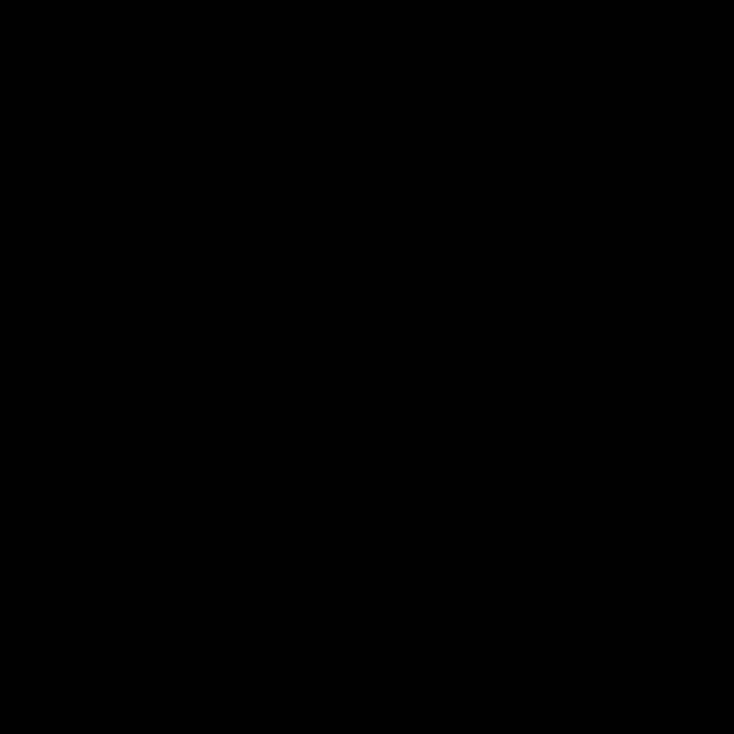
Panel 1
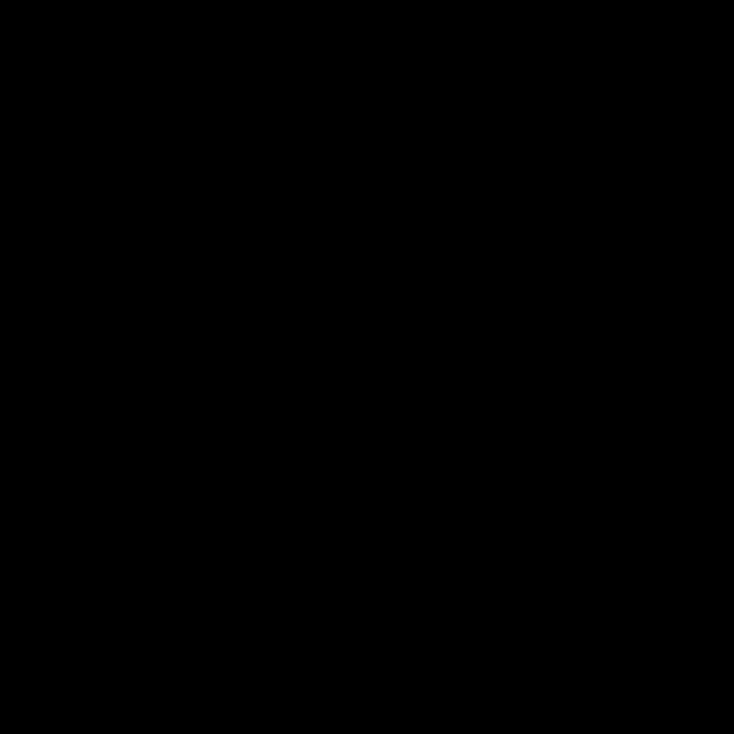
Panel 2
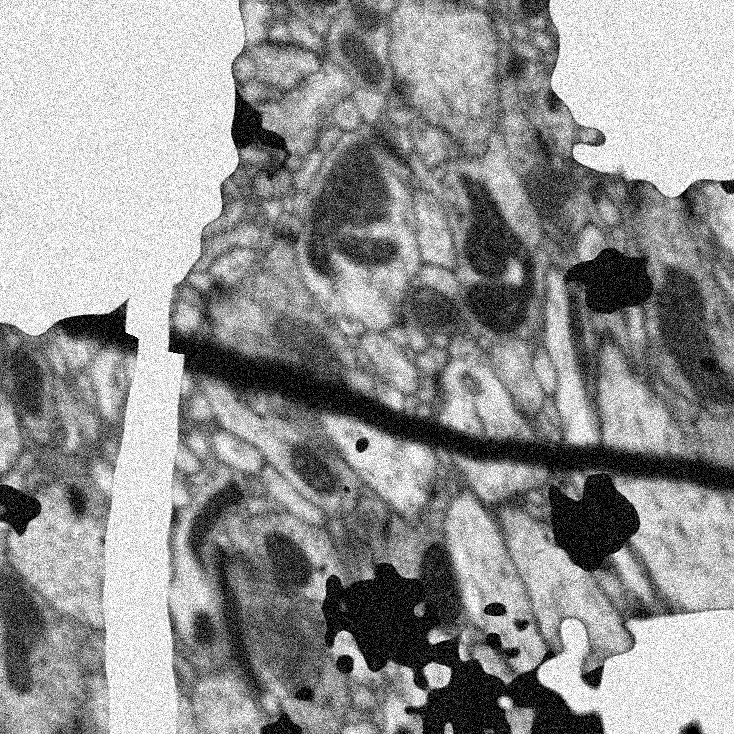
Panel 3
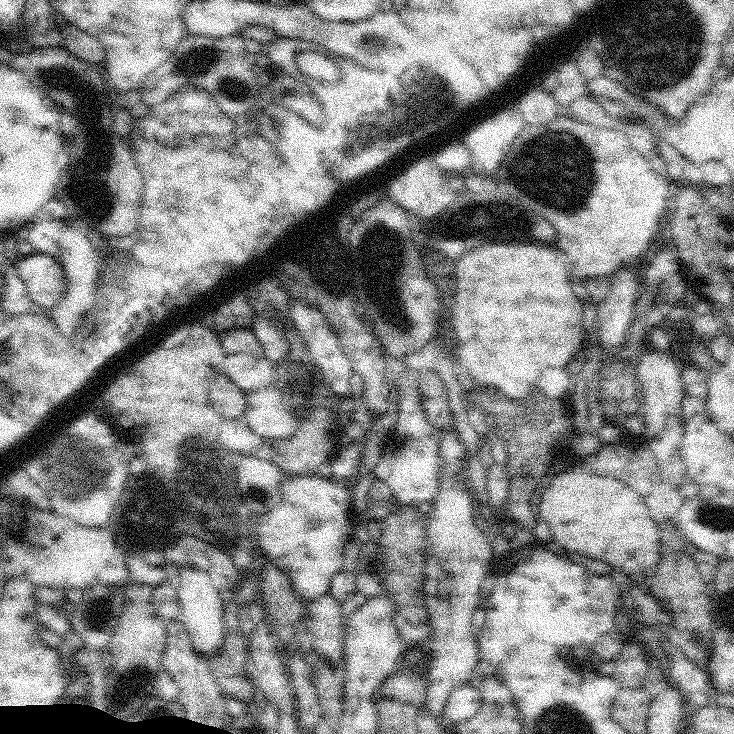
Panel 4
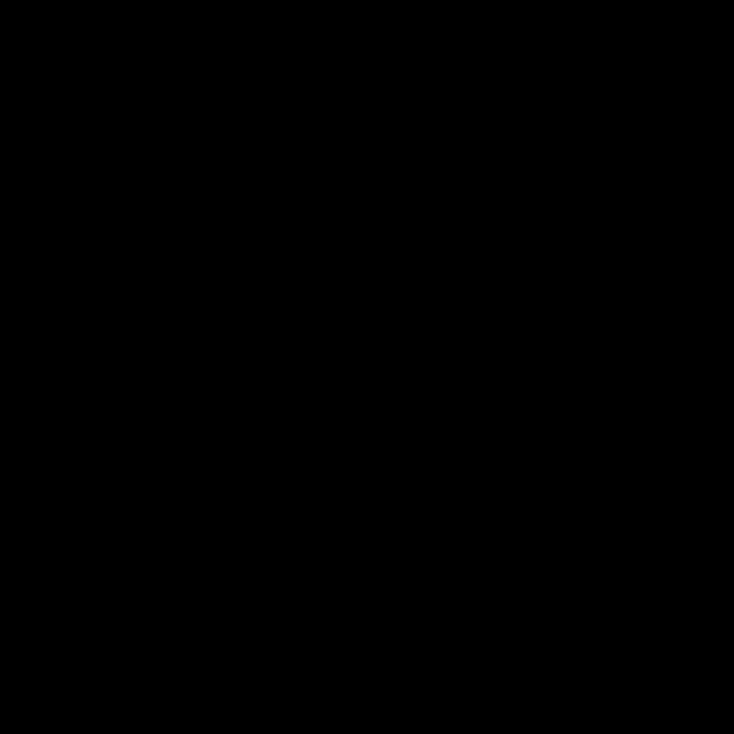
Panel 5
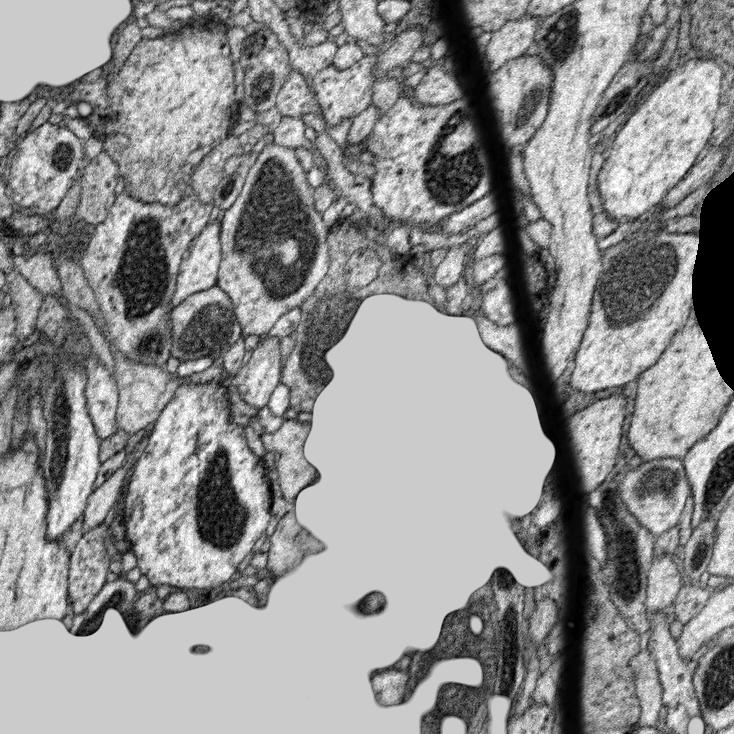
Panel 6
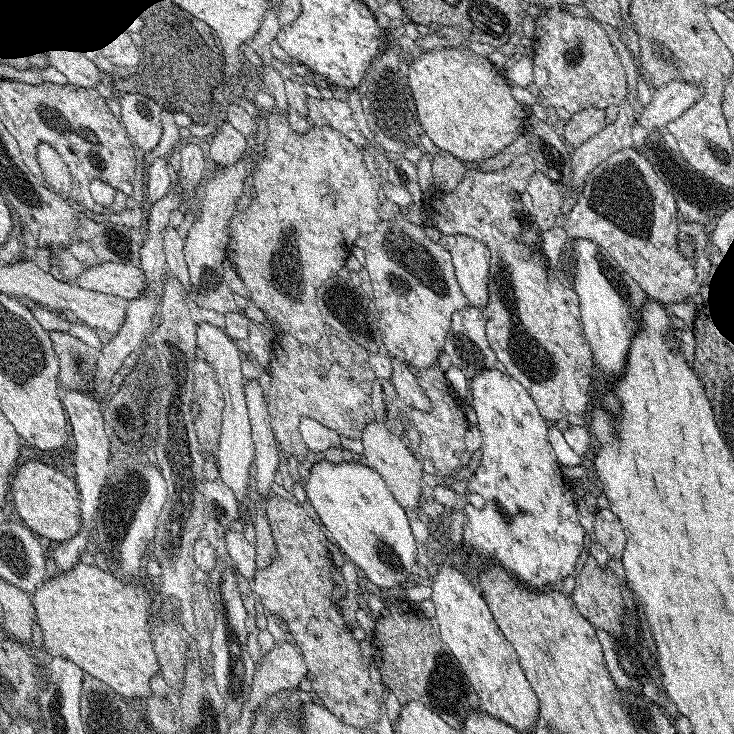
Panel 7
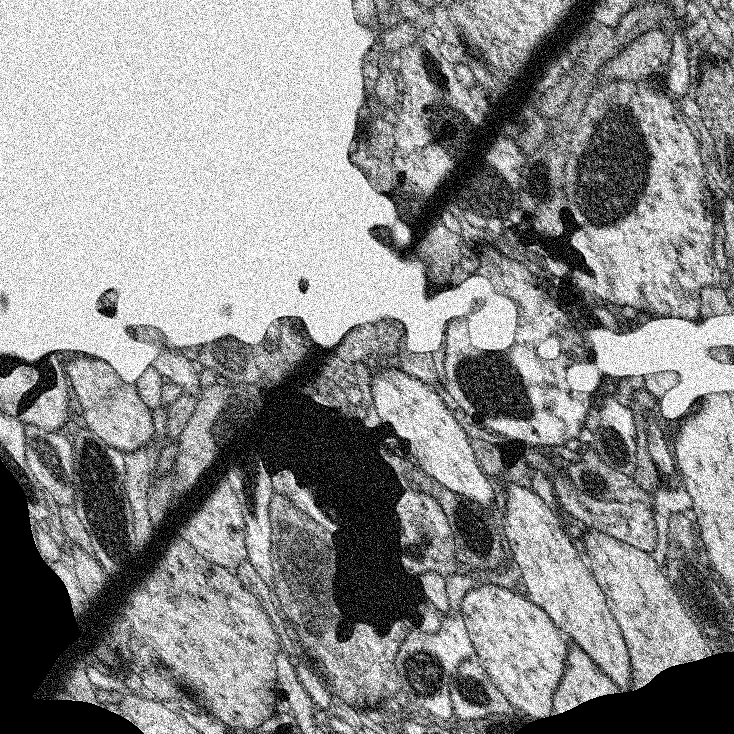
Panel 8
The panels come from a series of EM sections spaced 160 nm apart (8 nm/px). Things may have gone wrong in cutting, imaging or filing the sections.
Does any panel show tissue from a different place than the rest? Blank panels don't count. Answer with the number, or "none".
4

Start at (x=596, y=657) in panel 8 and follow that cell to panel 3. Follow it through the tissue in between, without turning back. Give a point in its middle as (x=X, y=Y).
(x=493, y=595)

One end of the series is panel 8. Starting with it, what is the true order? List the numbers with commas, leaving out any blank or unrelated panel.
8, 6, 3, 7

